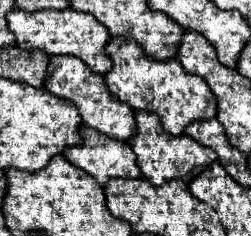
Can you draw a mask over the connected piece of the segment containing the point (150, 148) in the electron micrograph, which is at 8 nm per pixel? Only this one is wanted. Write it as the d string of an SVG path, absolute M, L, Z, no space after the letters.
M135 110L135 122L137 122L135 134L127 142L133 148L133 152L137 154L137 166L141 170L141 174L151 184L163 184L165 180L171 180L171 178L189 180L191 172L195 176L195 172L201 172L201 168L207 168L211 162L217 160L217 154L209 146L195 142L191 136L185 136L185 134L173 136L173 134L165 132L161 128L161 122L157 120L157 116L153 116L147 110Z

